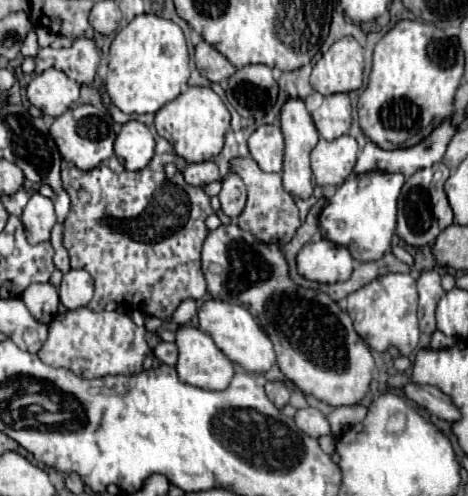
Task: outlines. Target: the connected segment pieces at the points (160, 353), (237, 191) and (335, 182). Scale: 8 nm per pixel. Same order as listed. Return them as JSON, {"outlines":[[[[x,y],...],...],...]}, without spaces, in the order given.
{"outlines":[[[[159,342],[155,348],[153,348],[153,354],[163,362],[163,364],[169,364],[169,366],[175,366],[177,364],[177,346],[173,342]]],[[[229,172],[223,178],[223,186],[221,186],[221,192],[219,192],[219,200],[221,200],[221,210],[229,218],[237,218],[241,214],[241,210],[245,208],[247,192],[245,192],[245,184],[241,182],[241,178],[237,174]]],[[[343,134],[335,140],[319,140],[311,152],[311,170],[319,186],[341,186],[357,162],[357,142]]]]}

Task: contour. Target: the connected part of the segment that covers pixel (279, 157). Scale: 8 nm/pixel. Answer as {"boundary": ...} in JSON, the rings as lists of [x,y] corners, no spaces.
{"boundary":[[[277,124],[259,126],[247,140],[253,160],[265,172],[281,172],[283,166],[283,134]]]}

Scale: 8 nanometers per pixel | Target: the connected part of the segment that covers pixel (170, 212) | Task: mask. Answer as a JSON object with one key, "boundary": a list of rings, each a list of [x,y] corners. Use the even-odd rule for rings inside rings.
{"boundary":[[[155,154],[147,168],[139,172],[123,170],[115,174],[107,164],[97,166],[97,170],[77,170],[75,166],[65,166],[61,170],[63,188],[71,198],[71,212],[63,224],[63,244],[71,256],[71,268],[87,270],[95,280],[95,296],[89,304],[89,310],[101,312],[107,302],[125,304],[141,310],[147,316],[157,316],[169,320],[175,308],[187,300],[201,300],[207,294],[205,278],[201,272],[201,246],[207,238],[205,218],[213,214],[209,196],[199,186],[185,182],[181,172],[187,162],[171,154]],[[173,162],[179,168],[179,174],[173,178],[165,176],[165,164]]]}

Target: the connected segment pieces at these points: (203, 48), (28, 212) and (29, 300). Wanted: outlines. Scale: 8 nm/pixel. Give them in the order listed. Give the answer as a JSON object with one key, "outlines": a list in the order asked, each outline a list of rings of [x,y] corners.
{"outlines":[[[[205,40],[195,46],[195,66],[211,82],[227,80],[235,72],[235,66]]],[[[35,192],[21,216],[21,222],[25,226],[25,234],[29,238],[29,242],[37,244],[37,242],[45,242],[49,240],[51,228],[55,226],[57,218],[55,218],[55,210],[53,210],[53,202],[45,196],[41,196],[39,192]]],[[[33,284],[29,286],[21,300],[25,302],[25,306],[29,308],[29,312],[35,316],[35,320],[49,324],[53,320],[53,316],[57,314],[59,308],[59,294],[57,288],[47,284]]]]}

